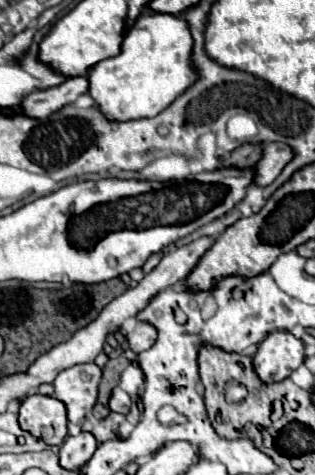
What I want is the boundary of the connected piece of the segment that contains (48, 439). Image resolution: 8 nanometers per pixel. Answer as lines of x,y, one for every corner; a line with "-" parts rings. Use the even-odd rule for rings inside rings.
32,394
22,400
18,422
22,430
44,440
46,444
62,444
68,436
66,412
66,404
58,398

